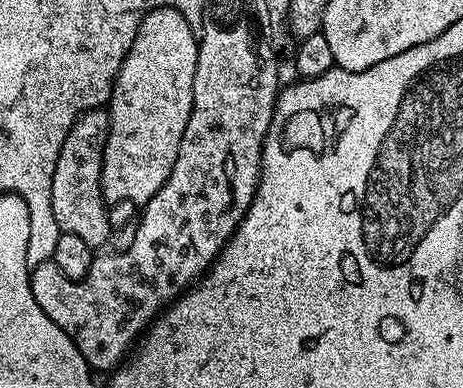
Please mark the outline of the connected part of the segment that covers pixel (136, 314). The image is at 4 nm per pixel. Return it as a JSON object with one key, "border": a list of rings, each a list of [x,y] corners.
{"border":[[[204,27],[204,34],[201,36],[198,45],[196,77],[192,85],[194,108],[188,117],[188,125],[184,129],[184,137],[180,141],[180,153],[176,153],[176,165],[172,165],[172,173],[168,177],[168,181],[164,181],[164,185],[160,190],[141,208],[142,220],[139,221],[138,228],[134,231],[134,240],[132,240],[123,251],[118,251],[115,255],[102,255],[106,253],[95,254],[92,265],[83,279],[69,279],[68,277],[64,277],[64,273],[60,273],[60,269],[53,261],[33,264],[30,273],[30,284],[32,285],[32,297],[36,297],[36,305],[40,305],[40,309],[44,309],[44,313],[48,317],[52,317],[52,321],[56,321],[56,325],[60,325],[60,329],[64,329],[64,333],[68,333],[68,337],[72,337],[76,349],[80,349],[84,361],[95,372],[113,372],[115,368],[127,358],[131,348],[139,342],[140,336],[145,332],[146,328],[149,327],[182,292],[189,291],[190,288],[210,270],[210,266],[212,266],[214,260],[217,259],[219,253],[221,253],[222,246],[234,235],[234,230],[242,223],[242,218],[245,217],[248,213],[248,209],[252,205],[252,197],[256,193],[258,178],[262,172],[262,146],[266,140],[268,129],[272,125],[274,106],[278,100],[280,82],[278,83],[278,63],[274,60],[273,49],[262,39],[246,39],[243,41],[242,47],[237,47],[237,38],[239,35],[240,27],[216,27],[216,29],[214,29],[214,27]]]}

